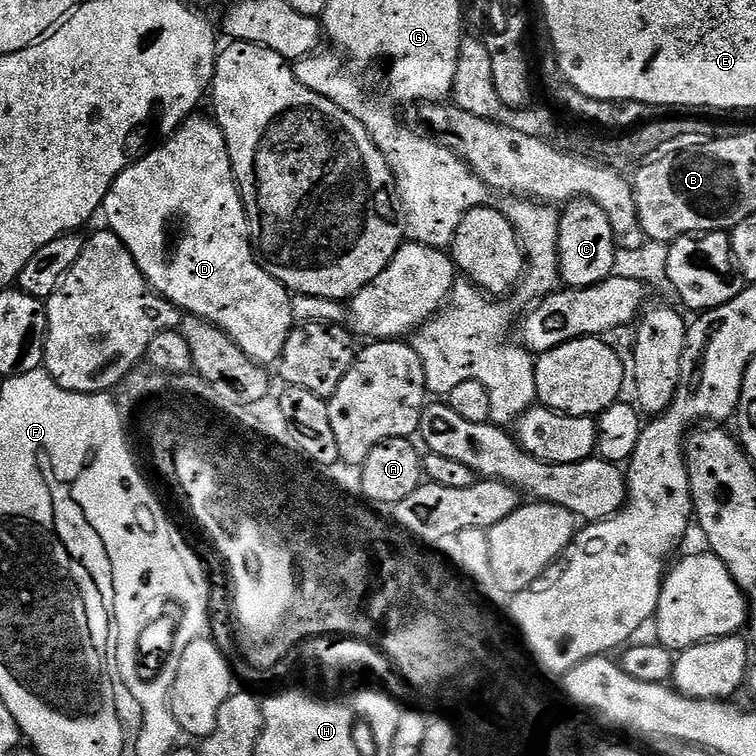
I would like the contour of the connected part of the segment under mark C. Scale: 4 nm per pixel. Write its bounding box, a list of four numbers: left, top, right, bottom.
[556,200,616,288]

